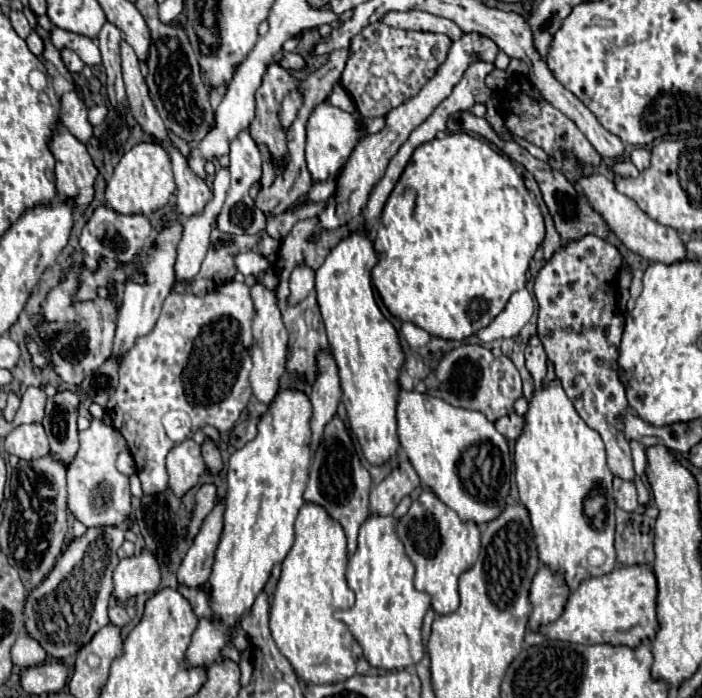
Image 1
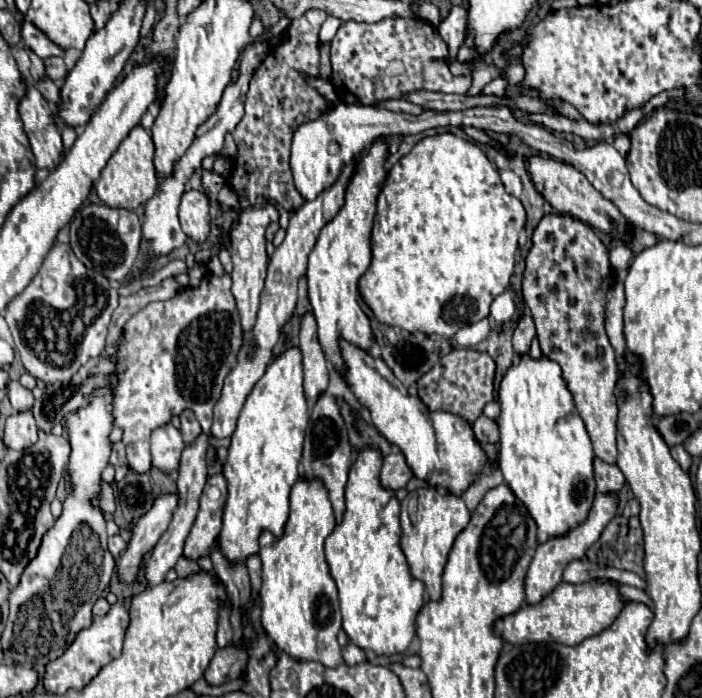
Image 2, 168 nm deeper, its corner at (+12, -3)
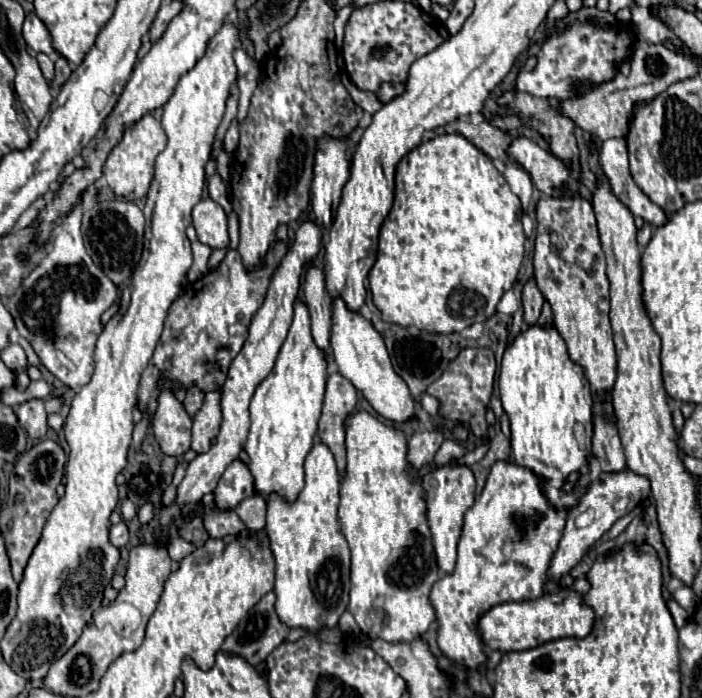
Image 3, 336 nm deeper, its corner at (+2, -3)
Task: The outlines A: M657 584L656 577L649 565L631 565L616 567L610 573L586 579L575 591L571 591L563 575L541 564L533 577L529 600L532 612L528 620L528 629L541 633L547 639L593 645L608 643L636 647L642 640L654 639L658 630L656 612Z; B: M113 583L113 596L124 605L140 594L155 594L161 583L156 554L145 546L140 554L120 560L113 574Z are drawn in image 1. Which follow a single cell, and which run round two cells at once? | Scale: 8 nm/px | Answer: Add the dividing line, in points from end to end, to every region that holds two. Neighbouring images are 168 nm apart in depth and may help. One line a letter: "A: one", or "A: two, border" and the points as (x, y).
A: two, border (571, 591), (561, 613), (554, 620), (543, 623), (537, 631)
B: one

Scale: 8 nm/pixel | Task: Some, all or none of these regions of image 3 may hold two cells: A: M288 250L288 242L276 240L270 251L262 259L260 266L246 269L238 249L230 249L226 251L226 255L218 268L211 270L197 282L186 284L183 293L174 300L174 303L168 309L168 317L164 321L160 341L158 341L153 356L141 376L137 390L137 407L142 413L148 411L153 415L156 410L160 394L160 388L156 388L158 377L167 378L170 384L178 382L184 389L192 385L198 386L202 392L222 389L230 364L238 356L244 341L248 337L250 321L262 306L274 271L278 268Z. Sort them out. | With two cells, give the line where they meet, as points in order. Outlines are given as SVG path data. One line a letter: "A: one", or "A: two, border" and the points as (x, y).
A: one

